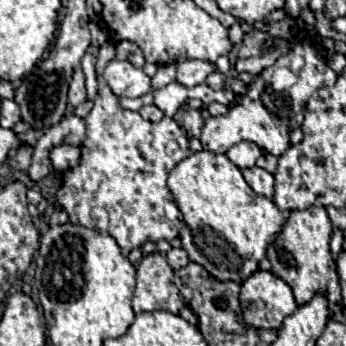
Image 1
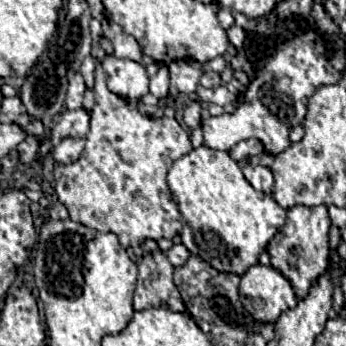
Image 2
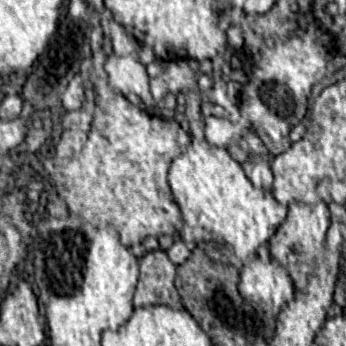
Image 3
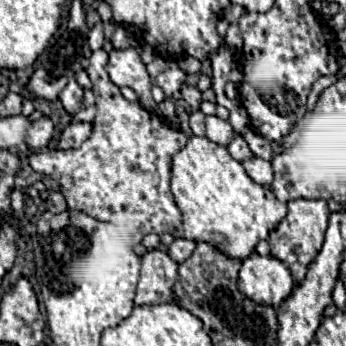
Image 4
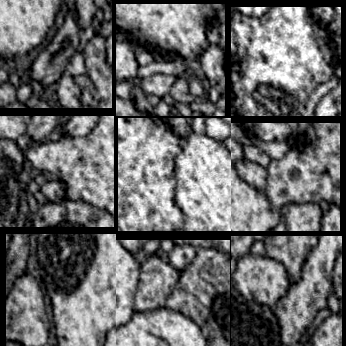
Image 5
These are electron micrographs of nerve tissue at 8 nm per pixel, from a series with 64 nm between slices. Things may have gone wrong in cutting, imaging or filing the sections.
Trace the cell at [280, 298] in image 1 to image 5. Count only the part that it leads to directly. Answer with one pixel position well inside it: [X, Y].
[260, 280]

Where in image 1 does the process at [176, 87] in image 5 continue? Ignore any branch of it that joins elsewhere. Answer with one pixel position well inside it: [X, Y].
[194, 121]

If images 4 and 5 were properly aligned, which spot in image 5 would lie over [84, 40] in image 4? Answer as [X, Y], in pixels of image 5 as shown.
[80, 32]

